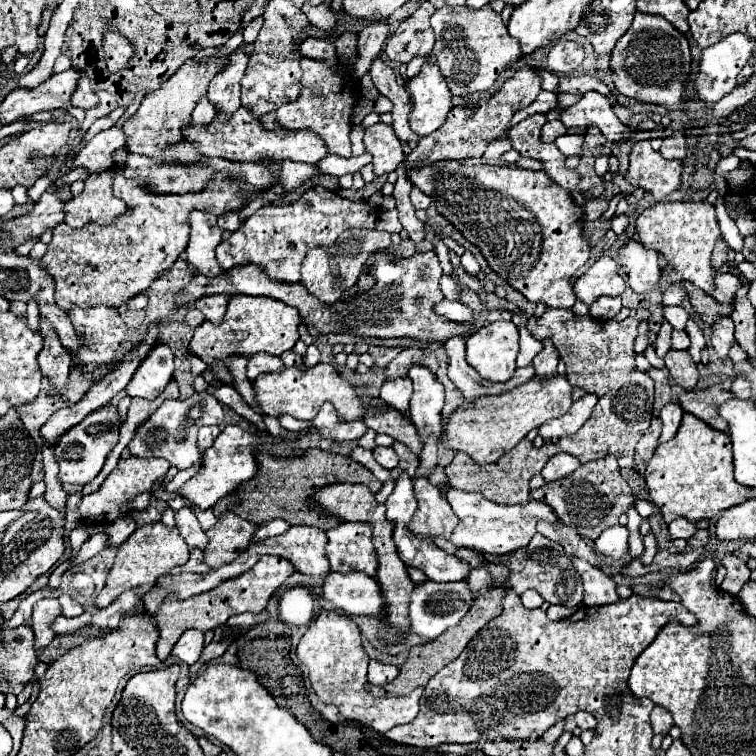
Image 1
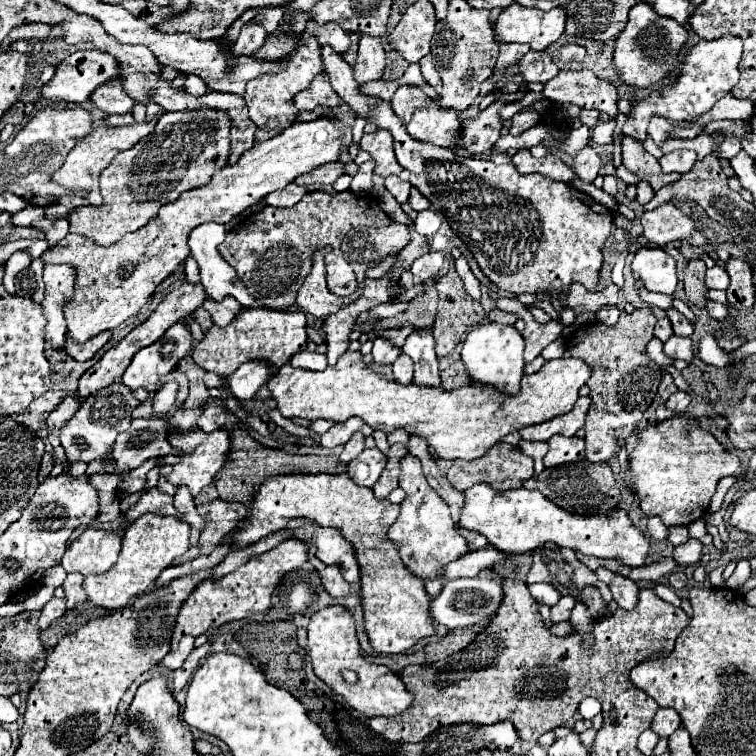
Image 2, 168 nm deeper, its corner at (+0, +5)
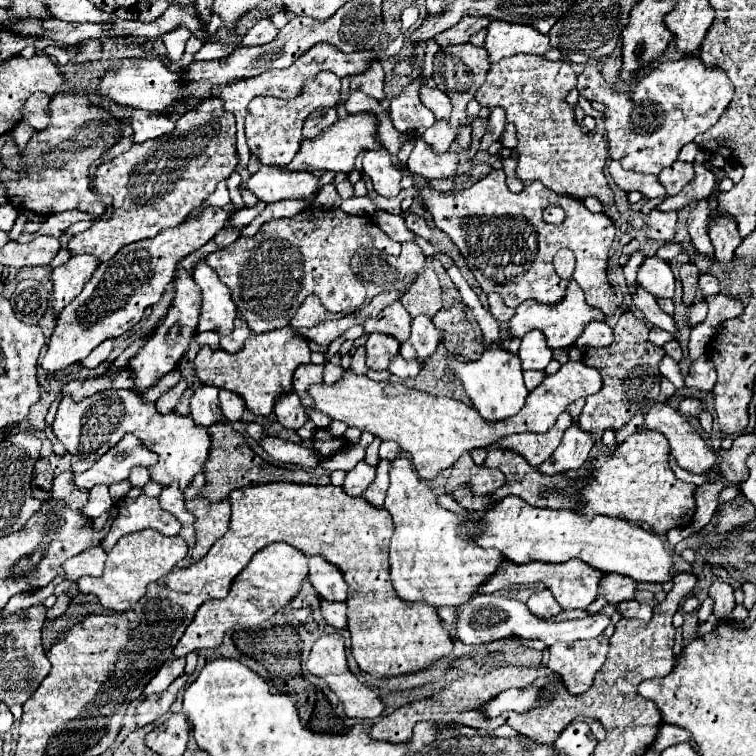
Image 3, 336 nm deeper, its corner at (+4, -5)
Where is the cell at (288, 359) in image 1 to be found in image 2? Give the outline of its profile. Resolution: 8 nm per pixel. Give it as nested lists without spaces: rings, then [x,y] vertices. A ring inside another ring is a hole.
[[[308,350],[294,354],[288,364],[294,366],[294,368],[304,368],[304,370],[324,370],[328,366],[326,364],[326,354],[308,352]]]

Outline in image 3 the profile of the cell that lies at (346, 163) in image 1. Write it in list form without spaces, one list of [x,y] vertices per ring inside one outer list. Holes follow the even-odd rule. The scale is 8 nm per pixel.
[[[262,166],[240,188],[256,194],[260,202],[278,202],[286,198],[306,198],[318,190],[318,178],[310,172],[286,172],[276,166]]]

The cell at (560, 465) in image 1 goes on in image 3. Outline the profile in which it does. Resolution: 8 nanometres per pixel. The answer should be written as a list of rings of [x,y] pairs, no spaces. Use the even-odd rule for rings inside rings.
[[[572,424],[554,450],[554,454],[540,466],[542,474],[560,474],[566,470],[578,470],[588,460],[590,450],[594,448],[596,440],[590,432],[584,432],[578,424]]]

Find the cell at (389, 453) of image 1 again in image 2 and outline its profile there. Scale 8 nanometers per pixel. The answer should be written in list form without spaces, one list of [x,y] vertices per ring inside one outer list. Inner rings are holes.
[[[370,448],[348,464],[350,470],[348,474],[358,486],[372,488],[378,482],[384,466],[386,466],[386,454],[382,454],[378,448]]]

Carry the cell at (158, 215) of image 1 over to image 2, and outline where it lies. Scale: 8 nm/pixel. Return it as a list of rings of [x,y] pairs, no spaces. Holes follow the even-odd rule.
[[[318,118],[314,122],[292,124],[278,136],[246,150],[236,164],[226,164],[206,186],[188,190],[178,198],[178,202],[162,206],[158,218],[152,218],[146,226],[126,234],[114,246],[98,246],[96,242],[90,242],[90,238],[68,234],[40,256],[44,264],[70,264],[76,270],[74,294],[64,306],[68,334],[76,342],[86,342],[104,330],[118,328],[134,316],[148,302],[156,286],[186,260],[190,254],[186,238],[192,228],[204,222],[230,222],[242,210],[258,204],[266,194],[282,190],[300,174],[306,174],[316,166],[336,162],[340,148],[350,144],[352,128],[342,122]]]

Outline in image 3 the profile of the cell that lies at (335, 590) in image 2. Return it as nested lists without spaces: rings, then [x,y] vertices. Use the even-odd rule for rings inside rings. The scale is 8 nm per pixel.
[[[322,600],[322,614],[324,614],[326,624],[336,628],[336,630],[346,628],[346,624],[348,624],[344,602],[326,602],[326,600]]]

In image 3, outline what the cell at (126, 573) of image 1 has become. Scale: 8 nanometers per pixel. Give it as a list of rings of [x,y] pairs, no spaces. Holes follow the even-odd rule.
[[[154,530],[126,534],[108,552],[104,574],[100,578],[84,576],[82,580],[78,580],[78,588],[84,594],[98,596],[104,608],[114,612],[126,612],[146,594],[146,586],[150,582],[156,582],[162,576],[166,576],[176,566],[176,562],[180,562],[186,556],[186,550],[188,546],[180,536],[164,536]]]

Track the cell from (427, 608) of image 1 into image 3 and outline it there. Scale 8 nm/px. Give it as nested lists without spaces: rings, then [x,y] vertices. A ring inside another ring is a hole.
[[[478,594],[470,602],[458,606],[458,622],[456,622],[456,636],[464,644],[490,644],[494,640],[502,638],[530,638],[530,640],[542,640],[546,646],[552,646],[556,642],[572,642],[572,640],[588,640],[596,638],[604,632],[604,628],[610,624],[610,616],[606,614],[594,614],[586,616],[582,620],[564,620],[564,622],[544,622],[536,618],[526,604],[506,598],[502,594]]]

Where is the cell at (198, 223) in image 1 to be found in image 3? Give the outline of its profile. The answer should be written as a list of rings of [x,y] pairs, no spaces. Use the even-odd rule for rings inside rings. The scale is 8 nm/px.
[[[200,260],[194,266],[194,280],[202,288],[202,312],[198,332],[218,332],[230,334],[234,330],[234,318],[238,314],[228,286],[224,286],[218,274]]]

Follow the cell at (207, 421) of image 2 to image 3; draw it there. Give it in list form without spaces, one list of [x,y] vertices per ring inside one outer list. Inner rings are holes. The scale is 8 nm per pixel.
[[[202,384],[198,390],[194,390],[190,398],[190,414],[204,428],[210,428],[214,422],[222,420],[218,404],[218,388]]]

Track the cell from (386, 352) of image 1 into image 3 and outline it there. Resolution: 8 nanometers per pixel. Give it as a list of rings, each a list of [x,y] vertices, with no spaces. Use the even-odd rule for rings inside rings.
[[[394,300],[390,306],[386,306],[378,316],[368,318],[364,322],[364,330],[368,334],[372,332],[382,332],[382,334],[390,334],[394,338],[398,338],[398,342],[408,340],[410,336],[410,314],[404,310],[404,306],[400,300]]]

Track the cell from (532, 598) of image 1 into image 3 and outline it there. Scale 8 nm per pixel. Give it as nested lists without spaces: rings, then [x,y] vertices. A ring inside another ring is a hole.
[[[538,590],[534,592],[528,602],[526,602],[528,610],[536,616],[554,616],[558,612],[562,612],[560,604],[554,600],[554,596],[548,590]]]

